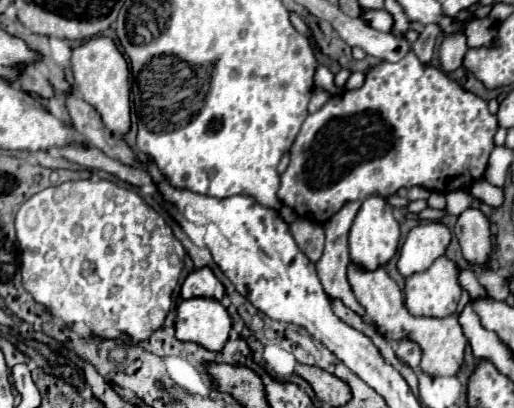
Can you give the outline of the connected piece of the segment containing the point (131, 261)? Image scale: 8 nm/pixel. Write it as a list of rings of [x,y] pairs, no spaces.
[[[80,179],[80,181],[66,181],[62,185],[56,187],[48,187],[36,195],[32,195],[16,213],[16,237],[18,237],[18,245],[22,251],[22,285],[28,293],[34,295],[34,301],[44,305],[50,315],[66,325],[74,325],[78,321],[84,321],[90,331],[94,335],[108,331],[108,329],[118,329],[122,335],[128,335],[134,343],[140,343],[144,339],[148,339],[156,329],[160,329],[164,325],[164,319],[172,307],[172,291],[178,285],[182,267],[184,267],[184,257],[186,251],[182,247],[182,243],[172,235],[172,229],[168,227],[168,223],[164,221],[162,215],[158,215],[134,189],[128,187],[120,187],[114,181],[108,179]]]

